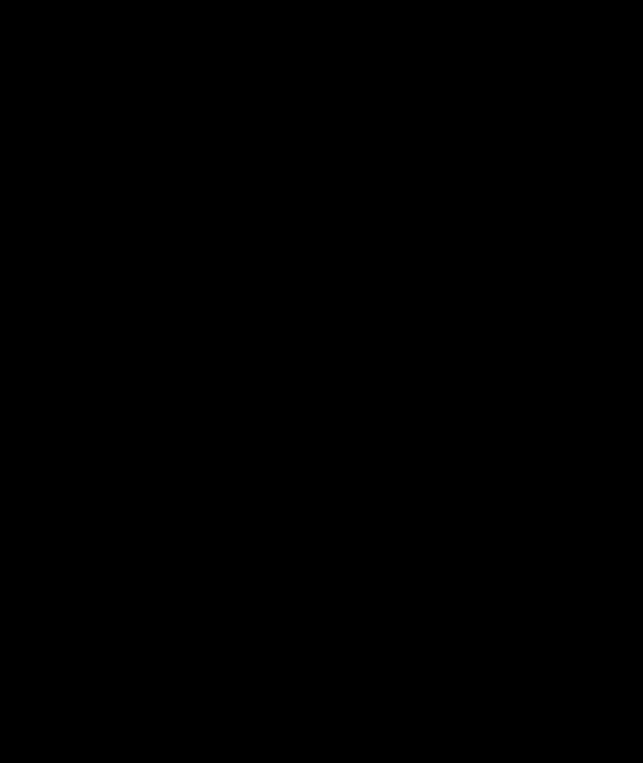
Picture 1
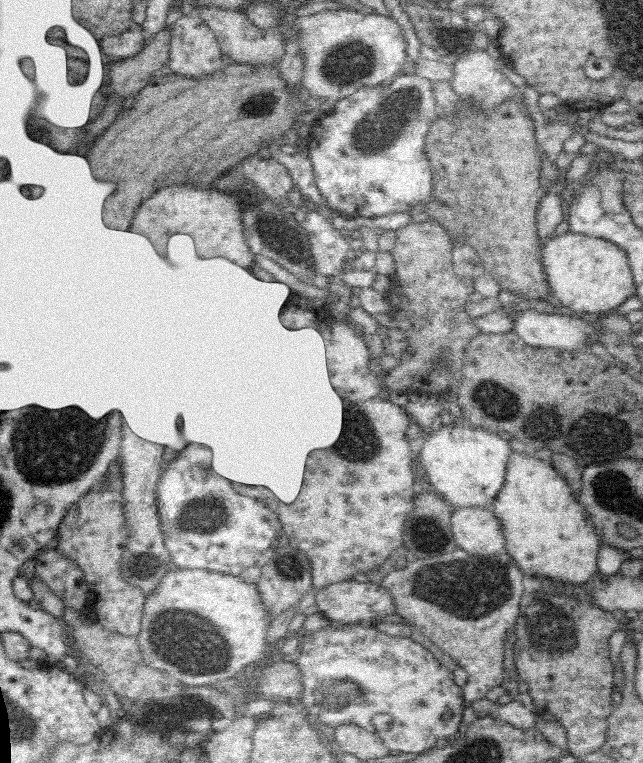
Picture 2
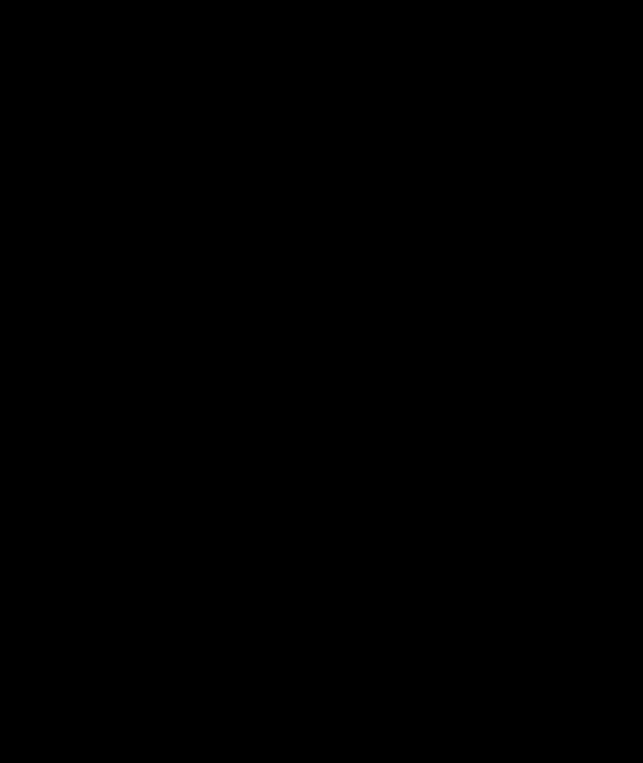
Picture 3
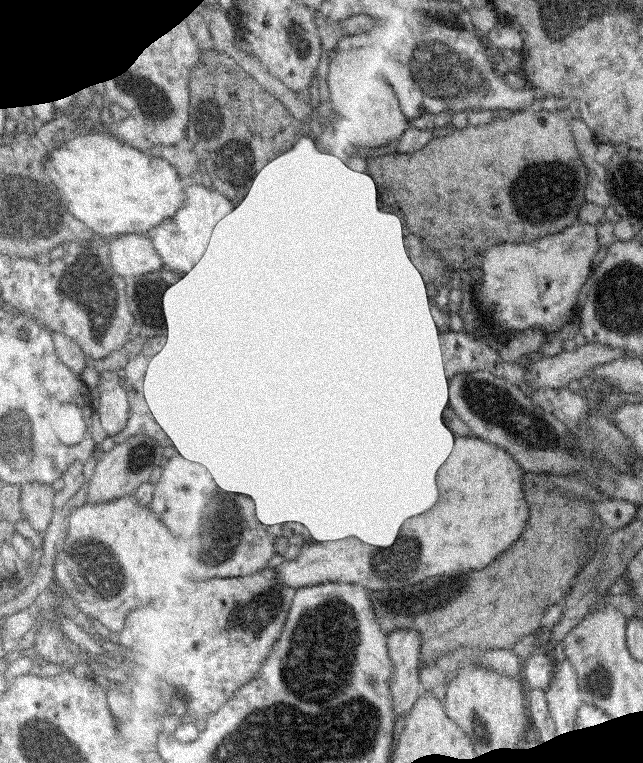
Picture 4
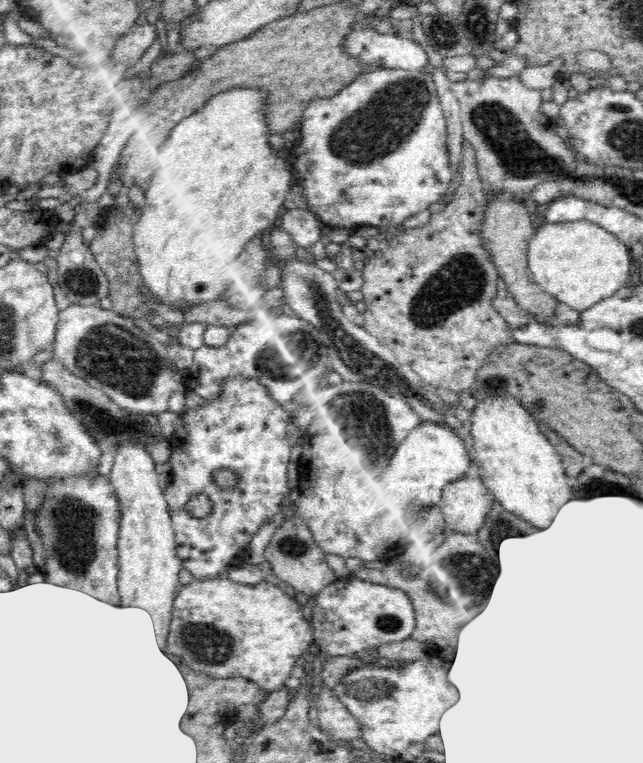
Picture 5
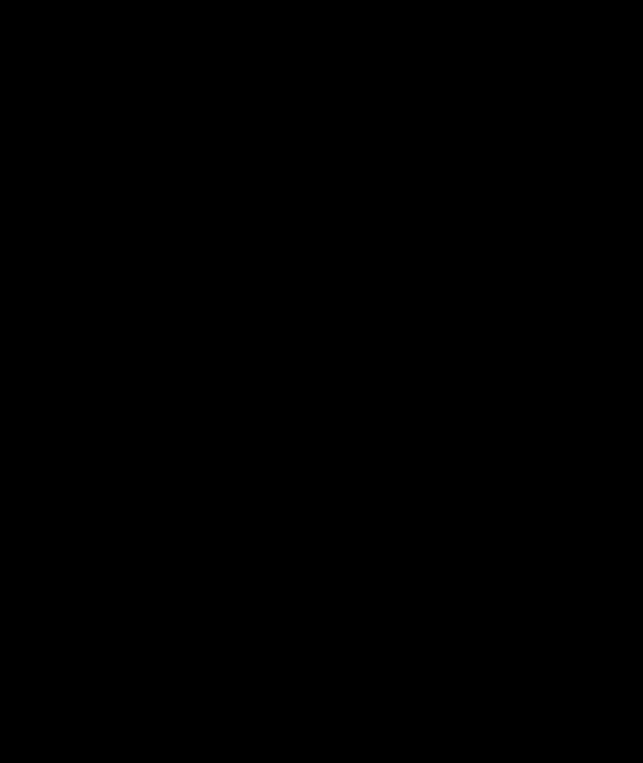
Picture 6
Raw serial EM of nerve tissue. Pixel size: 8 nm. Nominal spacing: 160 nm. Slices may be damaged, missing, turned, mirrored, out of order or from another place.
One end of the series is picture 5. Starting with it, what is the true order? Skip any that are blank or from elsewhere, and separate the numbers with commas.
5, 2, 4

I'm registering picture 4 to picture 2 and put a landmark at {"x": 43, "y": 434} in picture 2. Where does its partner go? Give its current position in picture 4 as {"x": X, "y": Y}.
{"x": 329, "y": 672}

